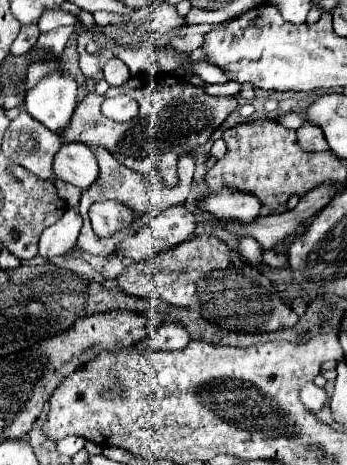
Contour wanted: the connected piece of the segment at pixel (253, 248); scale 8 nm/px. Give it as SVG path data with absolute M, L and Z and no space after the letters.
M242 236L238 242L238 254L248 260L250 264L262 264L262 248L260 244L250 238L250 236Z

